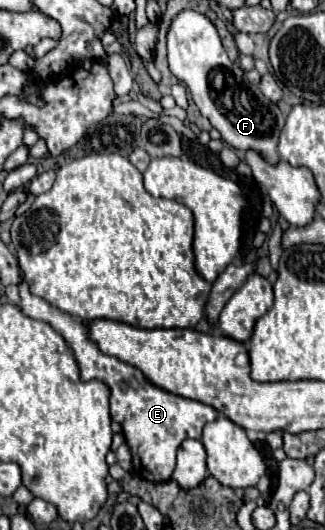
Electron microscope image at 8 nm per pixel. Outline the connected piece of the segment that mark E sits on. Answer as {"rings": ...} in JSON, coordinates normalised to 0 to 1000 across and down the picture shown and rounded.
{"rings":[[[68,517],[55,543],[62,543],[62,562],[68,562],[68,574],[62,574],[68,589],[92,600],[148,608],[154,615],[166,615],[166,623],[178,623],[197,634],[197,642],[209,645],[209,653],[222,657],[222,664],[234,672],[252,717],[258,713],[302,713],[338,728],[338,736],[345,736],[338,781],[345,781],[345,792],[357,792],[375,804],[388,838],[406,853],[406,887],[431,902],[462,906],[462,909],[523,906],[535,879],[542,879],[542,853],[548,853],[554,838],[578,826],[615,830],[628,800],[665,792],[671,777],[640,762],[578,755],[560,747],[535,747],[535,743],[462,725],[425,694],[412,694],[388,683],[369,683],[351,672],[314,668],[302,660],[302,653],[258,634],[258,608],[228,604],[215,592],[197,592],[197,589],[160,581],[129,562],[92,555],[86,536],[74,528],[74,517]]]}

